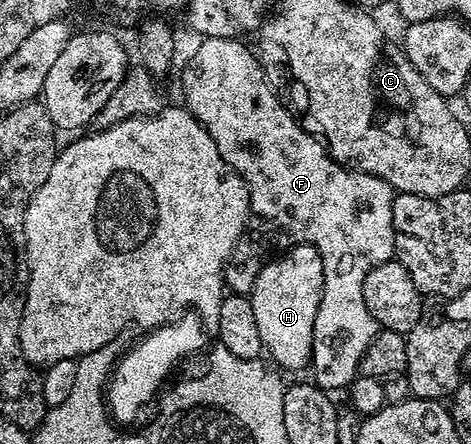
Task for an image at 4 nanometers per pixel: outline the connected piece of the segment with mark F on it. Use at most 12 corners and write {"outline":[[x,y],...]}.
{"outline":[[206,36],[183,104],[245,179],[225,265],[247,294],[315,246],[312,379],[348,389],[379,331],[393,187],[338,164],[241,38]]}

